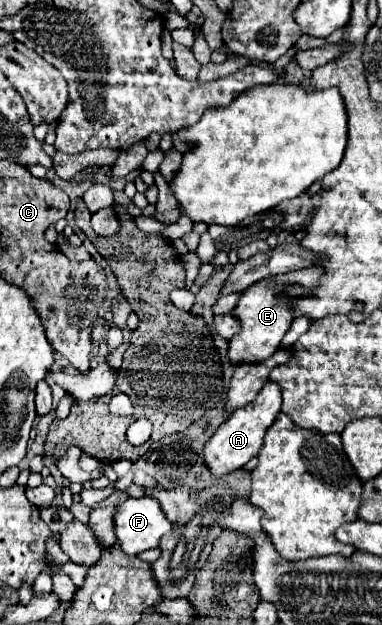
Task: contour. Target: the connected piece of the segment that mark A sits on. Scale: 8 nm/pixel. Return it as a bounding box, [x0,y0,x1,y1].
[204,381,282,475]

